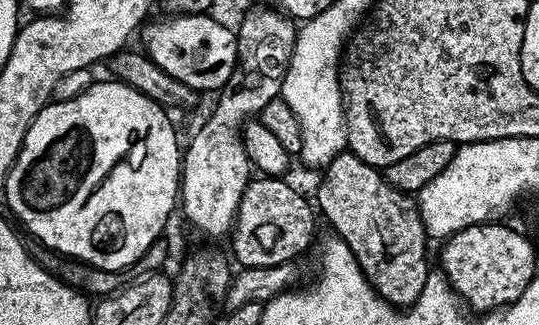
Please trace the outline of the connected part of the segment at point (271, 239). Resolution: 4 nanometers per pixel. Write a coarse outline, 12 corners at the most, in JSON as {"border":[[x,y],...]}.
{"border":[[258,175],[231,229],[241,268],[279,266],[317,228],[287,181]]}

